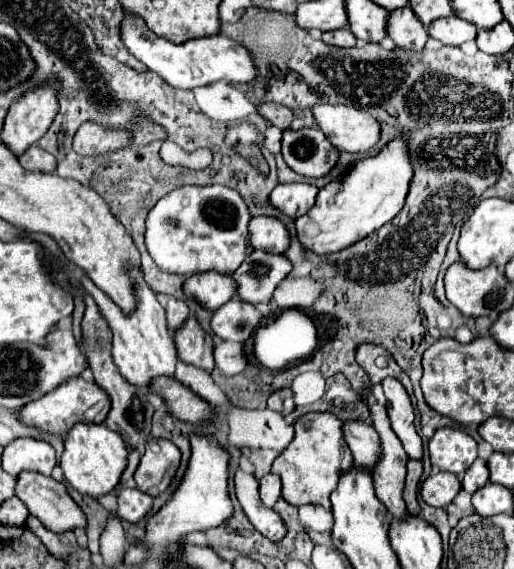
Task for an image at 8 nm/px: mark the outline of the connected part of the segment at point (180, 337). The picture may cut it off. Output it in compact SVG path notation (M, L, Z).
M190 315L176 331L174 341L178 349L178 357L184 363L202 367L206 371L214 369L214 355L212 355L212 337L200 327L198 319Z

